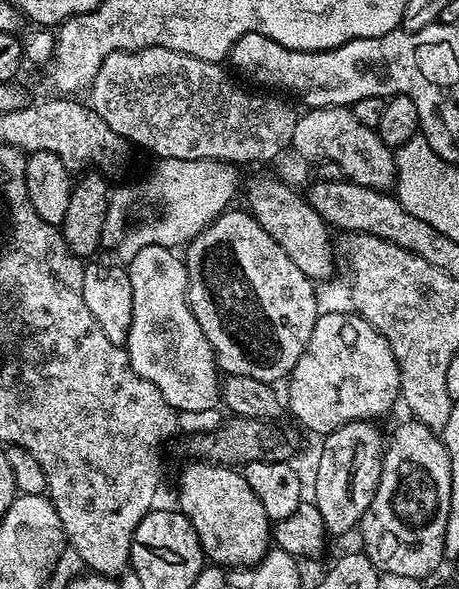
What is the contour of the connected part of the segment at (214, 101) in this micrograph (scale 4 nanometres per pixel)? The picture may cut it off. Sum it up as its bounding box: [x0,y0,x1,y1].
[88,46,299,164]

